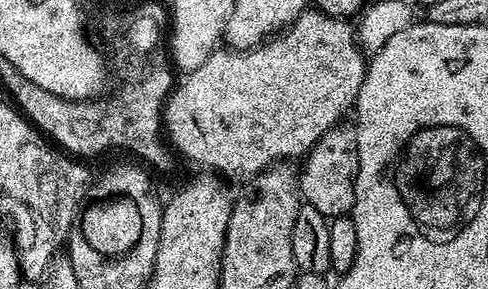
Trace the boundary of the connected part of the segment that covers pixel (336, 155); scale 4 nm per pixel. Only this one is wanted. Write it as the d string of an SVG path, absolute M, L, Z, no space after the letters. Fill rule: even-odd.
M349 123L330 128L306 153L298 176L301 199L328 218L349 216L354 211L354 183L358 173L358 134Z

